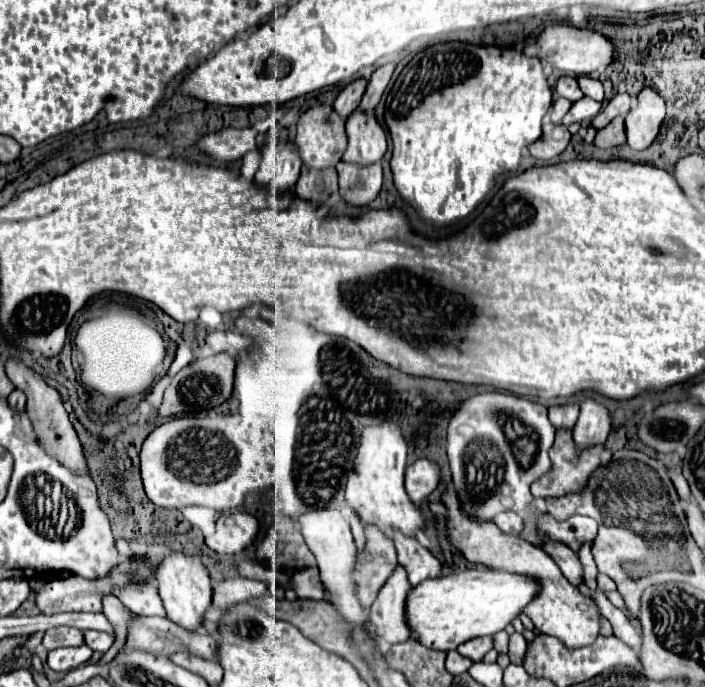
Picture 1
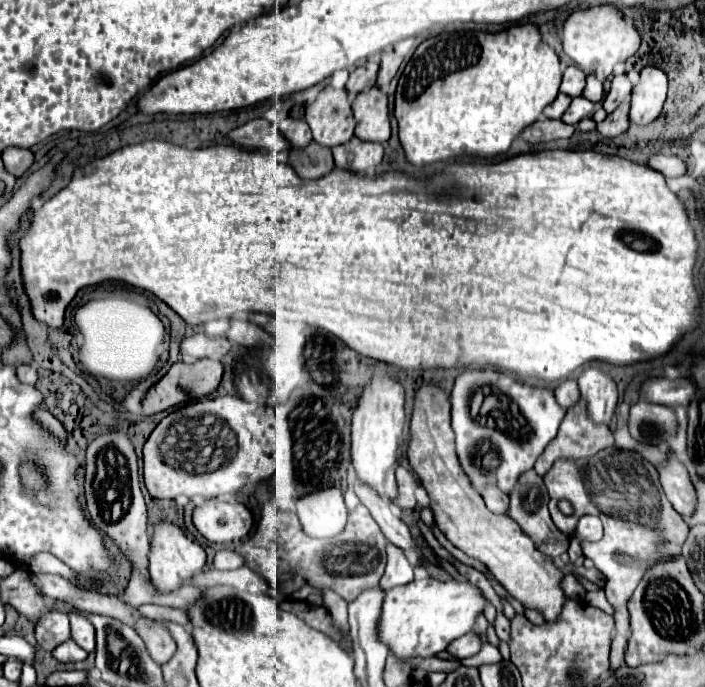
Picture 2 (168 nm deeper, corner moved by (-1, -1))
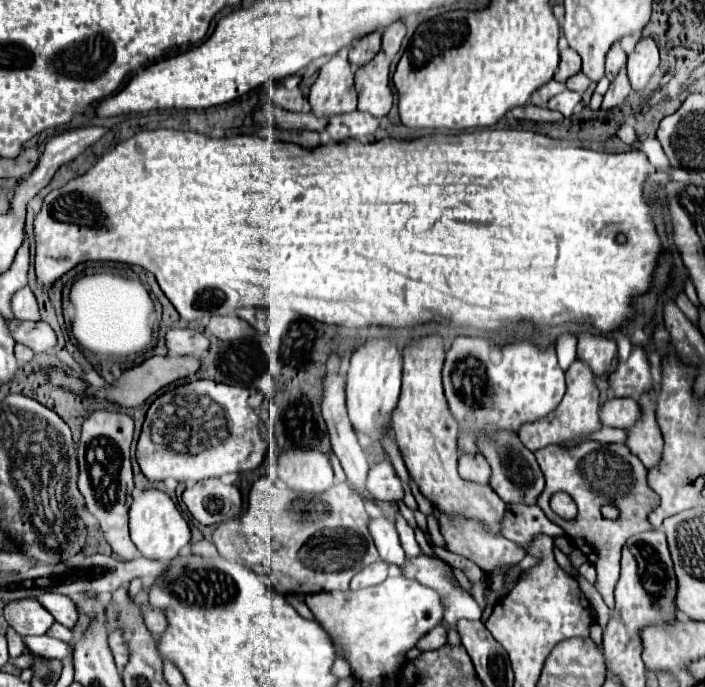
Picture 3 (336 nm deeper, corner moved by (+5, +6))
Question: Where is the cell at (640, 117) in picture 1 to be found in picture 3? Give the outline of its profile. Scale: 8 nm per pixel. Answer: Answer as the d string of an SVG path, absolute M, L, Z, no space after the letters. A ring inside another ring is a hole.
M651 37L639 39L633 53L627 55L627 75L633 89L641 91L647 85L653 71L657 69L657 65L659 65L659 51L655 41Z

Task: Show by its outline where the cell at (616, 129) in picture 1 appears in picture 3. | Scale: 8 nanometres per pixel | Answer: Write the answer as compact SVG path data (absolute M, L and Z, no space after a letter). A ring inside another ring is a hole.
M621 67L621 71L617 73L617 77L615 77L615 79L611 81L611 85L609 85L601 107L603 107L603 109L611 109L611 107L623 103L625 97L629 95L629 91L631 91L631 83L629 83L629 77L627 77L627 73L625 73L625 67Z

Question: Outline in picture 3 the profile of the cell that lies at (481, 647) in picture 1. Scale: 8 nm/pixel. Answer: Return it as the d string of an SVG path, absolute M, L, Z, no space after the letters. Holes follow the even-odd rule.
M437 625L429 633L425 633L425 637L421 637L421 641L417 641L415 647L421 651L429 651L429 649L439 649L445 643L447 643L447 633L441 625Z

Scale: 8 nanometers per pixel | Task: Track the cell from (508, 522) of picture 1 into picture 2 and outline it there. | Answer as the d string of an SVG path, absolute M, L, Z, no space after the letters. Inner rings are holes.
M485 488L481 492L481 496L483 496L483 500L491 512L507 516L507 510L509 510L509 496L507 494L499 492L499 488Z

